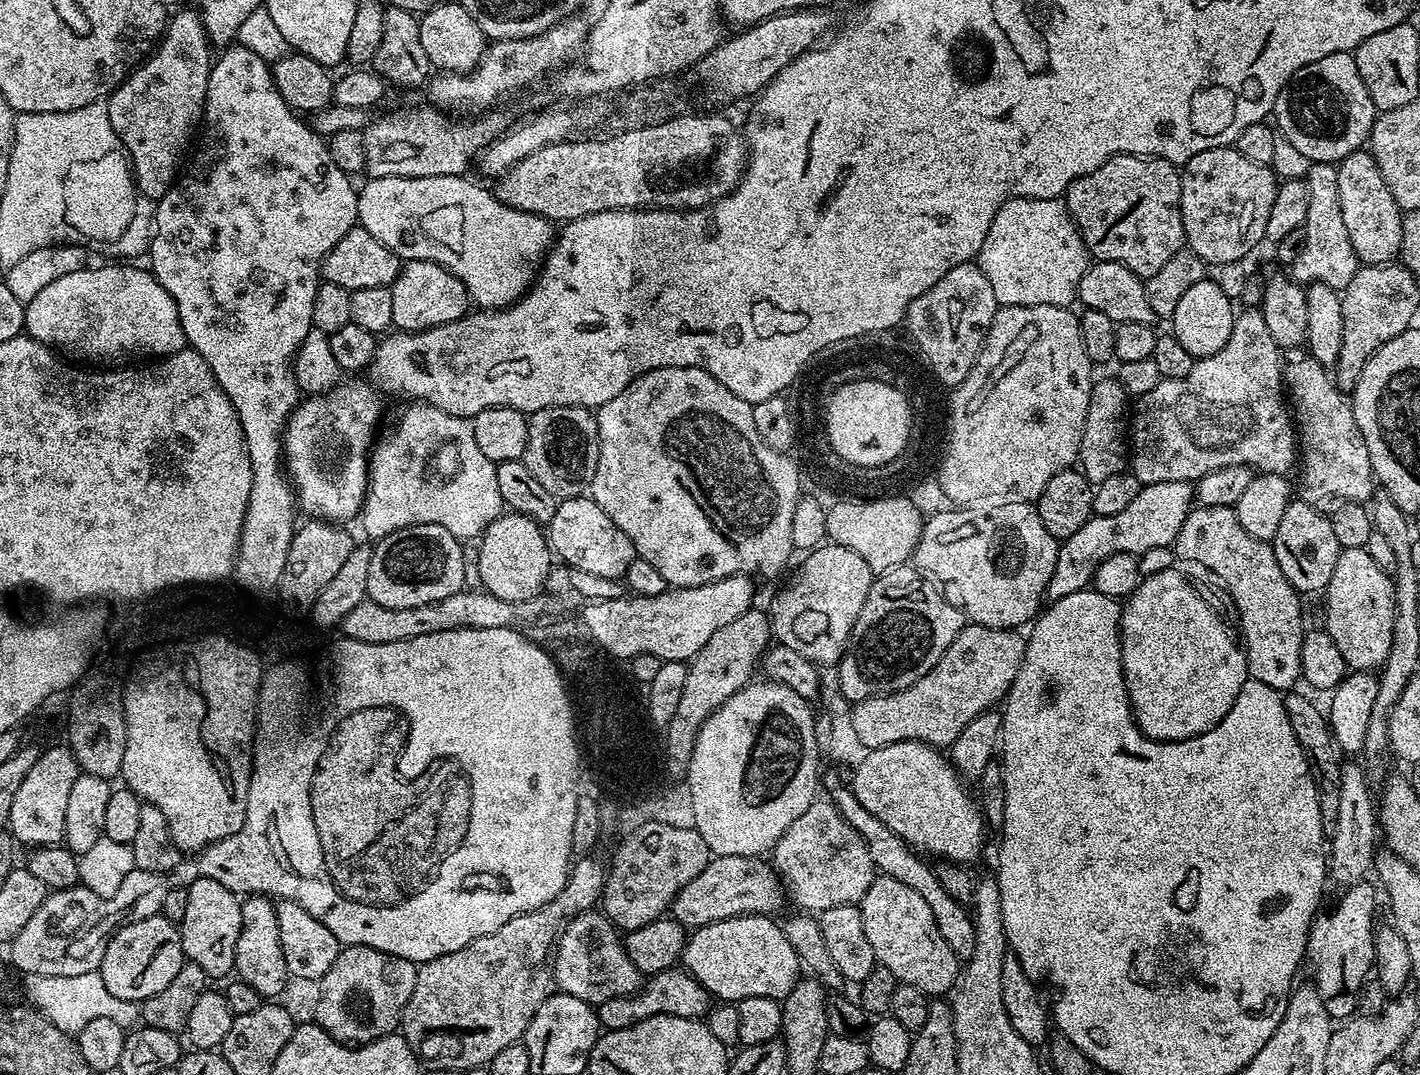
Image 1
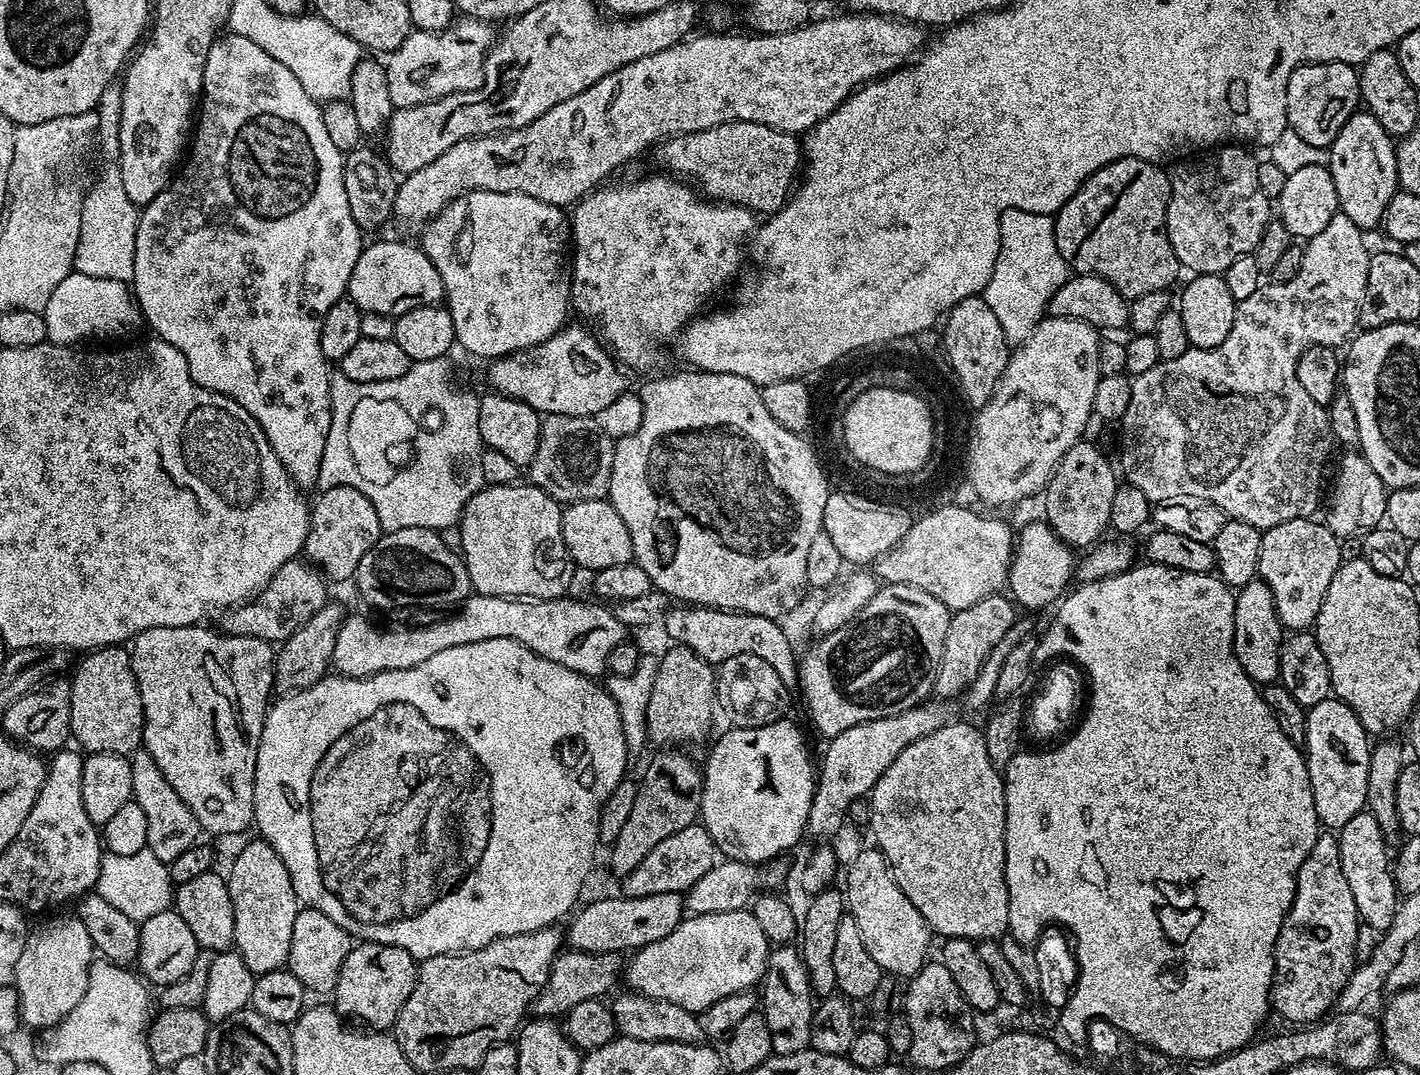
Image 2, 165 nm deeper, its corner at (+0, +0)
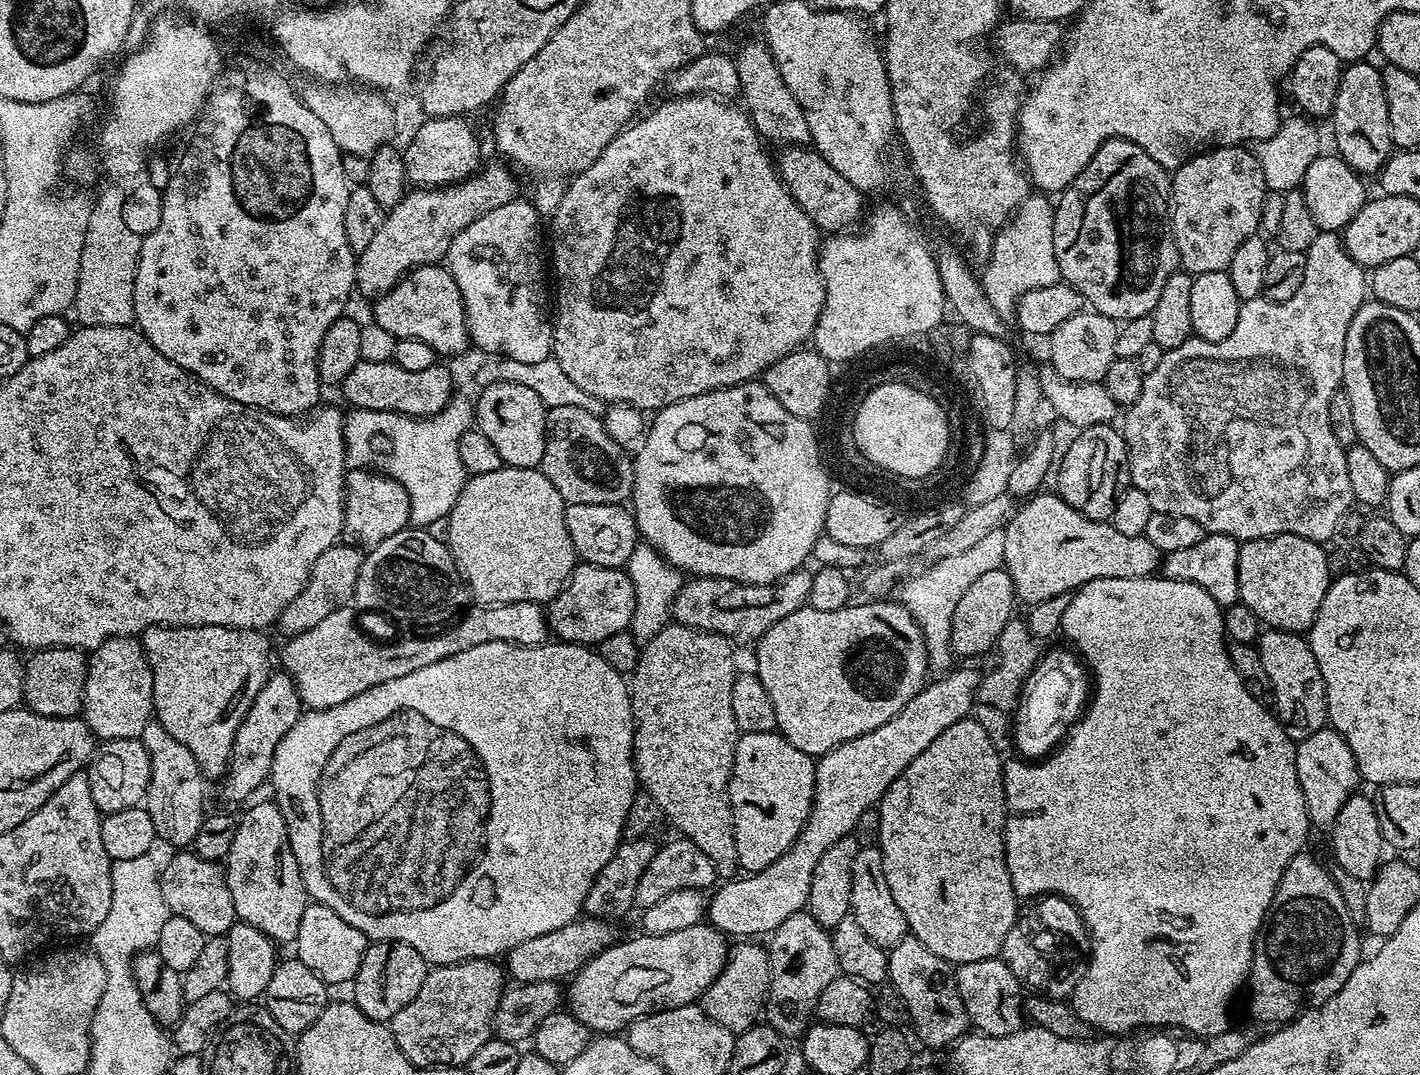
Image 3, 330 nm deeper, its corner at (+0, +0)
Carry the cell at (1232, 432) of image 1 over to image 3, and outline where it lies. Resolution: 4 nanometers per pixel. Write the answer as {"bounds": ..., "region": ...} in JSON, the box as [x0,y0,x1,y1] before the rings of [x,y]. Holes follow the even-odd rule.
{"bounds":[1122,232,1370,542],"region":[[[1321,232],[1314,238],[1307,250],[1306,274],[1302,286],[1292,298],[1283,302],[1268,301],[1263,298],[1245,300],[1240,305],[1238,326],[1230,338],[1222,342],[1206,342],[1191,338],[1177,349],[1165,351],[1162,362],[1155,370],[1150,370],[1142,382],[1142,390],[1133,404],[1127,405],[1122,423],[1122,435],[1128,447],[1127,475],[1132,475],[1131,487],[1142,490],[1150,498],[1152,511],[1162,514],[1174,514],[1182,518],[1194,518],[1203,526],[1205,533],[1226,534],[1238,541],[1257,540],[1278,534],[1298,534],[1317,542],[1328,542],[1336,532],[1340,519],[1354,504],[1350,488],[1349,471],[1346,470],[1346,448],[1334,438],[1330,430],[1330,402],[1338,395],[1344,378],[1342,362],[1346,350],[1346,330],[1370,292],[1370,280],[1365,269],[1354,260],[1344,245],[1340,232]]]}

